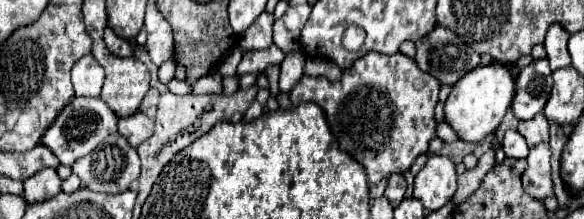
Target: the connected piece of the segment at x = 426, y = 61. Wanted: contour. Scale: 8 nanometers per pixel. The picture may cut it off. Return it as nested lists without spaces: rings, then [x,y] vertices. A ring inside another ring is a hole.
[[[436,26],[432,34],[416,42],[416,62],[420,70],[452,86],[480,64],[480,56],[452,30]]]

